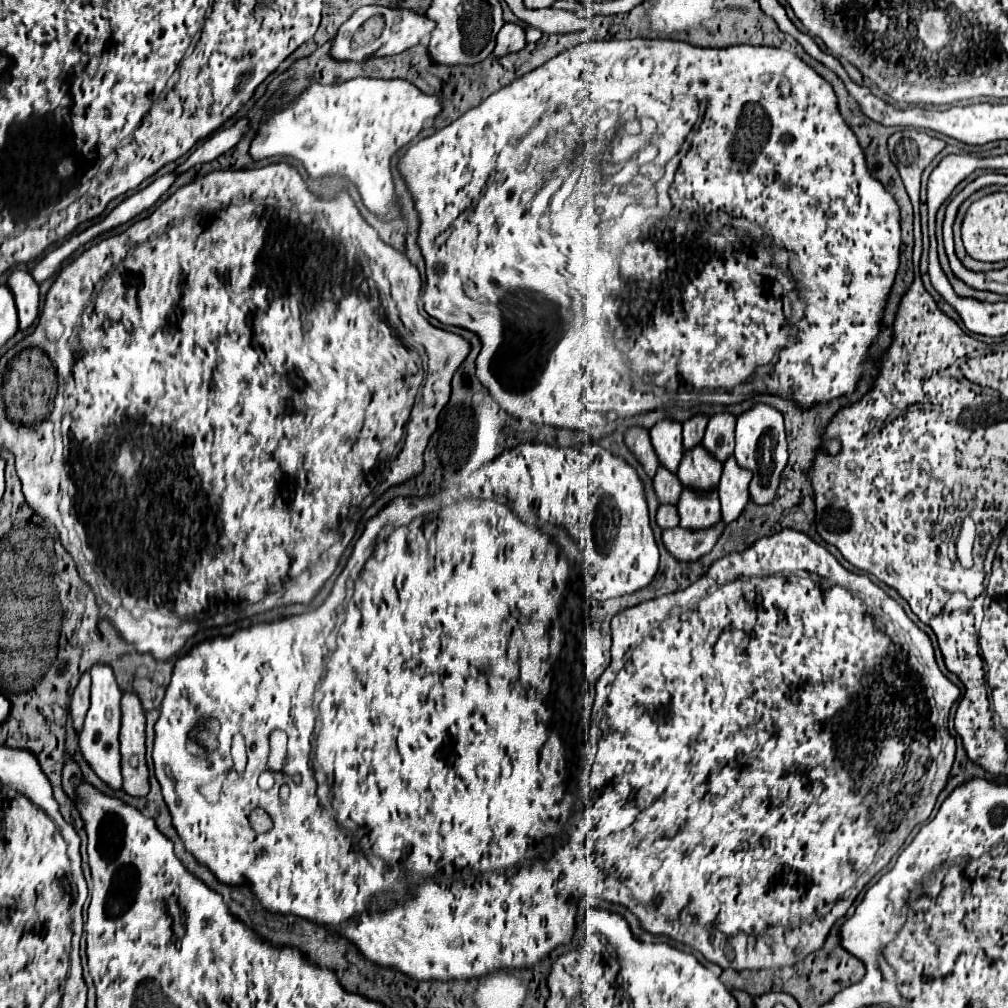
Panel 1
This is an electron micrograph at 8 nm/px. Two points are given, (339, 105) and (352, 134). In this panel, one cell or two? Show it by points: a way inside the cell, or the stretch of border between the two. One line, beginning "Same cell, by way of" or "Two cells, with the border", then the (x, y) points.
Same cell, by way of (343, 123)

